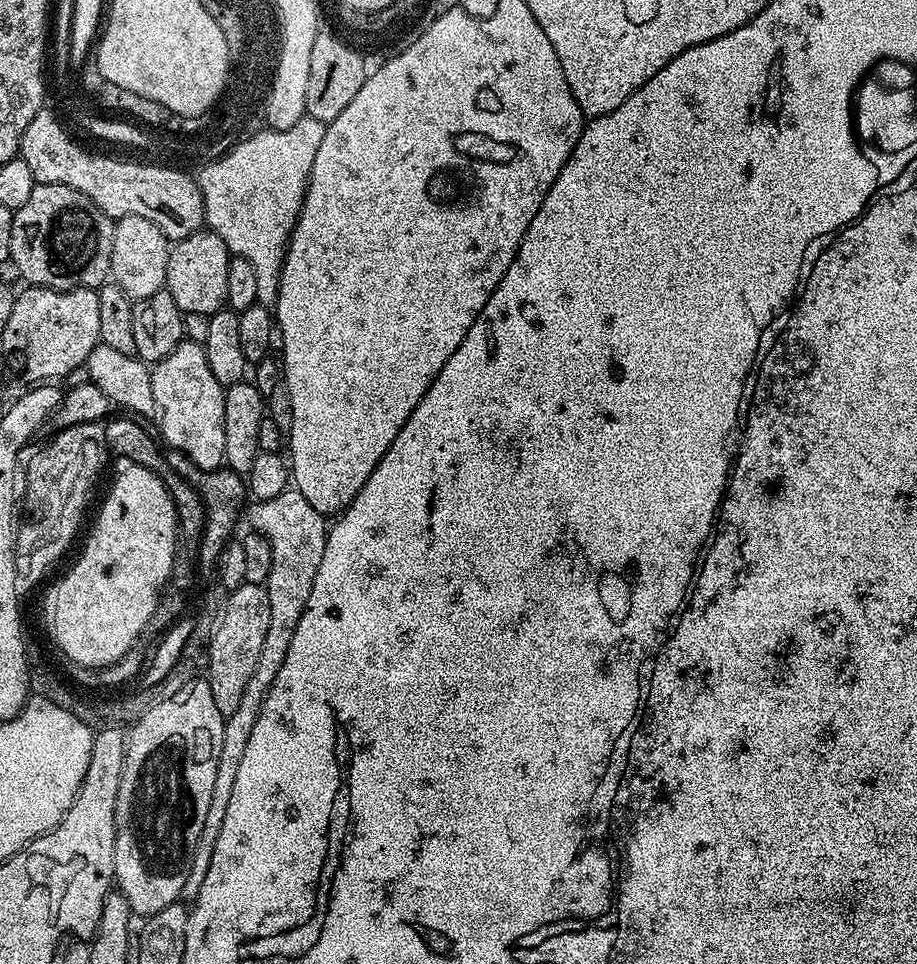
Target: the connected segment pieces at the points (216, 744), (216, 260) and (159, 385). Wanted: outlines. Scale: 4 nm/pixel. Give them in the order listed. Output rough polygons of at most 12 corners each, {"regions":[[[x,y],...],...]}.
{"regions":[[[207,679],[157,699],[124,746],[115,887],[180,900],[224,717]],[[210,230],[175,241],[166,291],[183,313],[226,304],[226,242]],[[185,338],[151,369],[168,448],[214,470],[224,388]]]}

